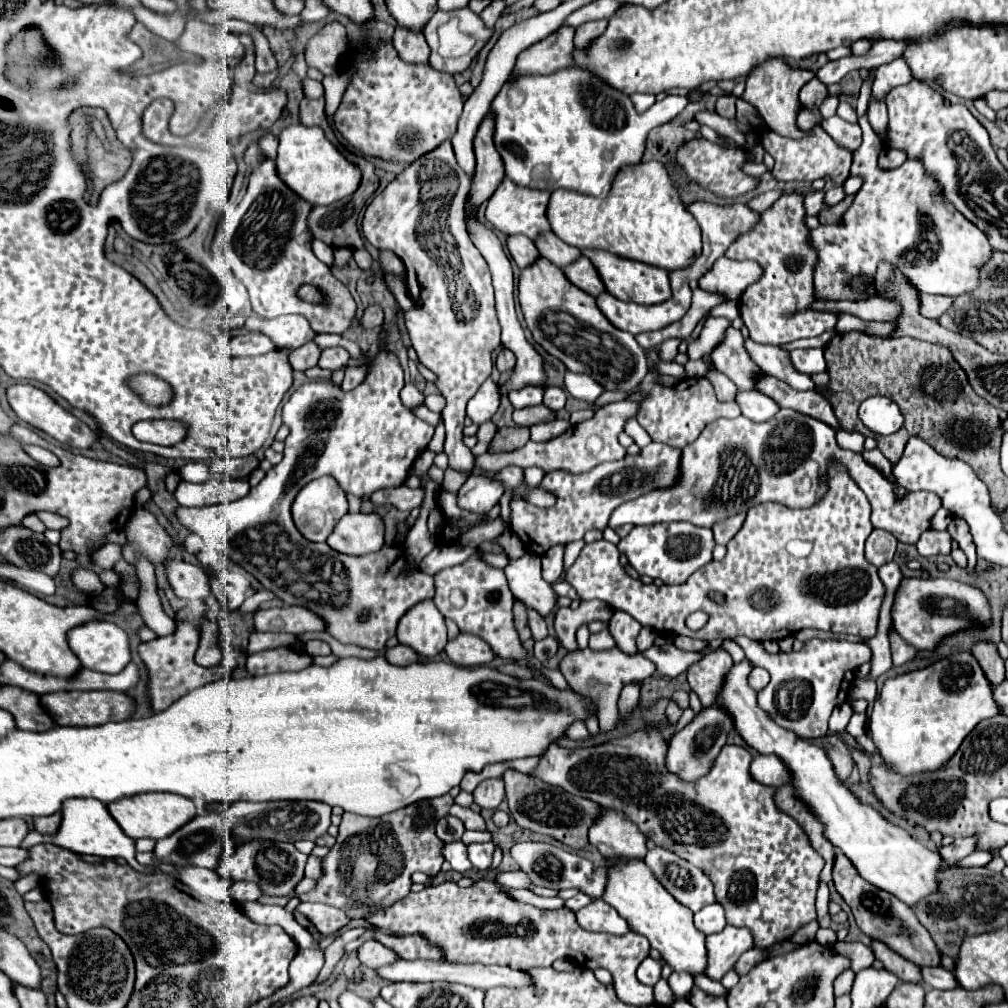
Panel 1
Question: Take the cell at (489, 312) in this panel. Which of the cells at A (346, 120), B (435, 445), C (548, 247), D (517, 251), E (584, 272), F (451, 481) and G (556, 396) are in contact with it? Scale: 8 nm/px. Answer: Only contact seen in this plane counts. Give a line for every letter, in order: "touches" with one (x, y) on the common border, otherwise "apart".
A: touches (428, 150)
B: touches (444, 436)
C: apart
D: apart
E: apart
F: touches (459, 471)
G: apart

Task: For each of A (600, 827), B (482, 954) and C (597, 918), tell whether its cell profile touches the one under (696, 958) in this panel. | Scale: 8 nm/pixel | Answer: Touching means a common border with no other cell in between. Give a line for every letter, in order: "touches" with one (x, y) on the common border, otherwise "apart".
A: touches (626, 861)
B: touches (642, 935)
C: touches (617, 912)

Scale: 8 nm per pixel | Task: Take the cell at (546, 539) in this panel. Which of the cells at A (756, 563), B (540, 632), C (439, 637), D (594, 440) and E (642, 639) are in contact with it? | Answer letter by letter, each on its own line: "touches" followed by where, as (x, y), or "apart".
A: touches (573, 541)
B: apart
C: apart
D: touches (588, 469)
E: apart

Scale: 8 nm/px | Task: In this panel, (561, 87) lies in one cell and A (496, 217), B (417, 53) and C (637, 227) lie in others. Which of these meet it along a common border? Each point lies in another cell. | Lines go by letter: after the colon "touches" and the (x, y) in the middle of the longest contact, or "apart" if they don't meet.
A: touches (526, 187)
B: apart
C: touches (595, 196)

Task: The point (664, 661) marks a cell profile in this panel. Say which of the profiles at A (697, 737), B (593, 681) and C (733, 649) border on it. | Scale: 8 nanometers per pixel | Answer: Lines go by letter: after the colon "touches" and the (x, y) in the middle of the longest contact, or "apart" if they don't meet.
A: apart
B: touches (651, 661)
C: apart

